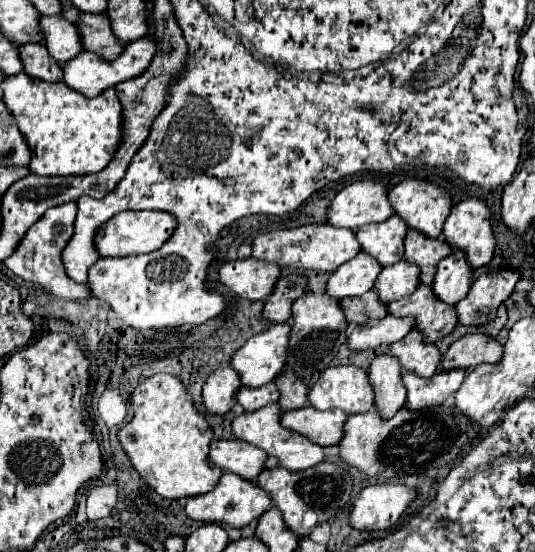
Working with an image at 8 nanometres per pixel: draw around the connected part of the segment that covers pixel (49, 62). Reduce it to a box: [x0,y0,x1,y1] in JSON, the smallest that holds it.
[19,42,63,82]

